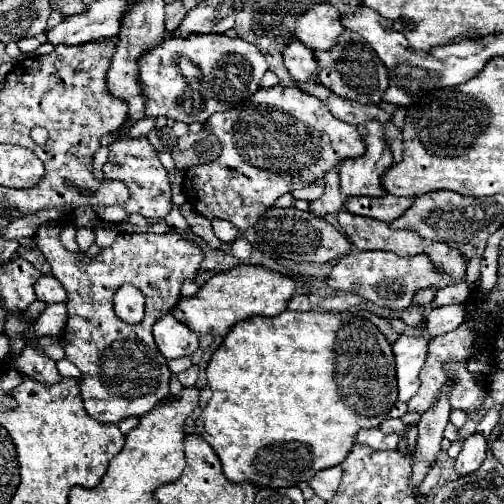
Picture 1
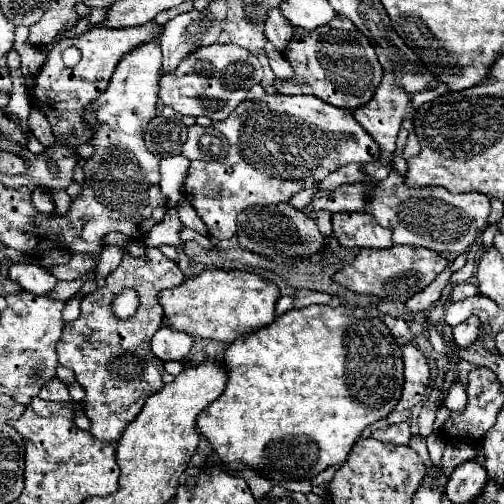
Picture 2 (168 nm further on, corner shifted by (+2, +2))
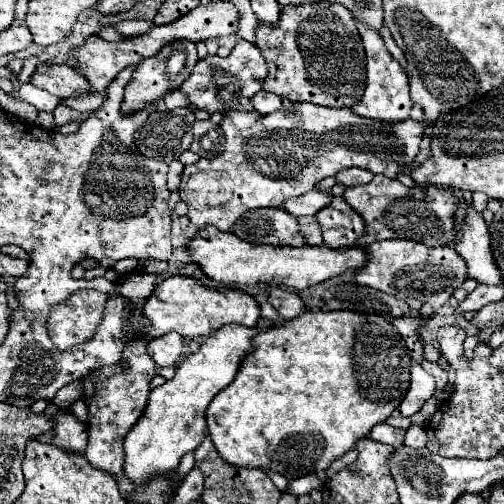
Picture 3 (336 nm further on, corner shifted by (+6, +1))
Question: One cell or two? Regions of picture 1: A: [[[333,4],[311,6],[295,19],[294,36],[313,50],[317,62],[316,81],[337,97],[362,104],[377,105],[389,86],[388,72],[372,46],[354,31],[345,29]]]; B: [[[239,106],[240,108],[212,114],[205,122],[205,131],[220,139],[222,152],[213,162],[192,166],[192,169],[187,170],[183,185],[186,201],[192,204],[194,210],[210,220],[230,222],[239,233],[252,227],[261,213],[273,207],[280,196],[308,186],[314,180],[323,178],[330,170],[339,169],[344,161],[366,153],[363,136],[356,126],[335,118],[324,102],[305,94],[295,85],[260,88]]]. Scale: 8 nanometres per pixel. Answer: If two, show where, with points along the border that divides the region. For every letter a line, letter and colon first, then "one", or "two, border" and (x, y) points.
A: two, border (345, 29), (337, 36), (333, 45), (327, 49), (315, 49), (313, 51)
B: one

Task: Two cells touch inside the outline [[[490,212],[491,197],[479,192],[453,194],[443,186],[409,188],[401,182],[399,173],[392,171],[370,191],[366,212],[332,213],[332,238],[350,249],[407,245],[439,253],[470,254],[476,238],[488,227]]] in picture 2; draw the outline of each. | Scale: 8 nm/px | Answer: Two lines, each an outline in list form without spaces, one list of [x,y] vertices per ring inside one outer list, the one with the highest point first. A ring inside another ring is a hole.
[[[397,171],[390,172],[370,191],[366,212],[374,216],[379,226],[392,231],[395,245],[428,248],[434,252],[472,252],[476,238],[488,227],[491,197],[470,192],[450,193],[443,186],[409,188],[401,182]]]
[[[368,212],[332,213],[331,222],[332,238],[337,239],[342,247],[385,249],[395,245],[392,231],[379,226]]]

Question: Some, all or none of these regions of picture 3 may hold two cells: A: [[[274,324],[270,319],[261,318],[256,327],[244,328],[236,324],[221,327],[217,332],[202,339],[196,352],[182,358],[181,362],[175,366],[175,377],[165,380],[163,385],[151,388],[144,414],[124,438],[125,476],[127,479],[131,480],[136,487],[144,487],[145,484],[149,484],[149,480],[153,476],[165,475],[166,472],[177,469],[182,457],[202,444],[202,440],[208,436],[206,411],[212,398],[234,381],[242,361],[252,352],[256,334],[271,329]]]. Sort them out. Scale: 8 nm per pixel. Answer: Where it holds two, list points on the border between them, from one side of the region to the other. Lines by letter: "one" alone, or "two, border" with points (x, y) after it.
A: one

